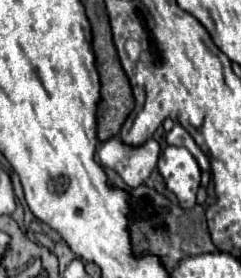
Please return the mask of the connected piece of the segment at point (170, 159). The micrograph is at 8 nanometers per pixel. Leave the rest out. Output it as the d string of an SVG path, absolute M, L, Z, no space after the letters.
M166 147L158 159L158 171L164 177L164 185L170 193L176 195L178 203L182 207L194 207L196 205L196 191L200 187L200 167L194 161L192 153L182 147Z

